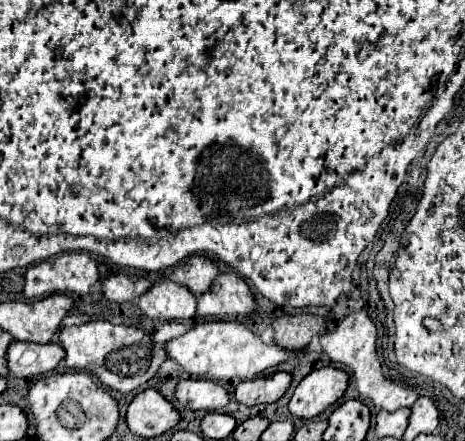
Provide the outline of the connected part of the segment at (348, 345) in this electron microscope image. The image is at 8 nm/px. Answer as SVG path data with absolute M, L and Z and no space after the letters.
M360 309L360 311L352 311L340 323L336 323L334 331L324 333L320 337L320 345L322 345L322 351L334 363L344 365L354 375L356 387L362 393L362 397L368 397L378 409L396 411L400 407L412 407L412 403L418 399L418 393L414 389L406 389L402 385L394 385L390 379L384 377L382 360L377 353L377 339L378 333L376 333L374 321L368 317L368 313L364 309Z

